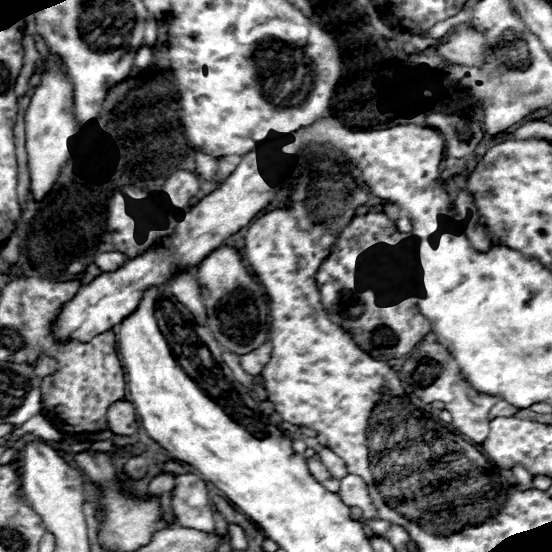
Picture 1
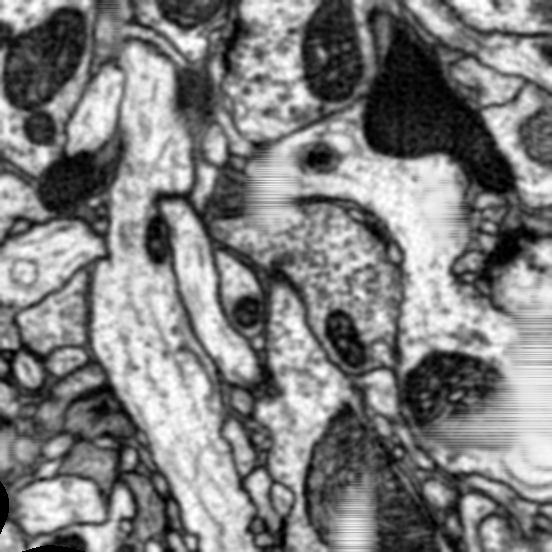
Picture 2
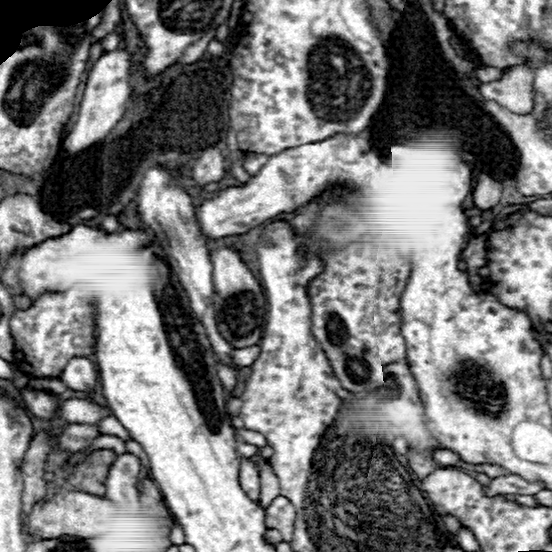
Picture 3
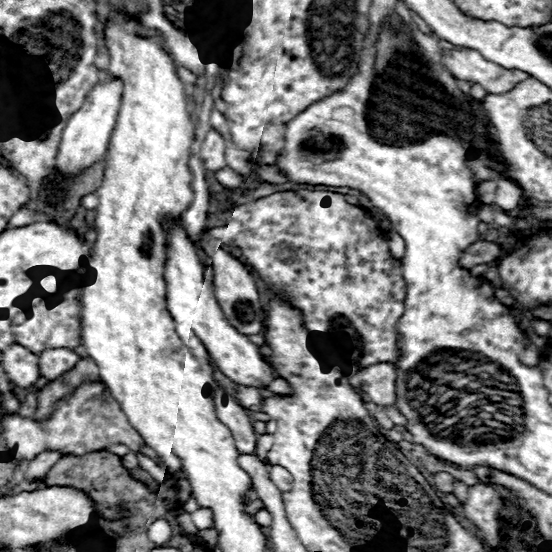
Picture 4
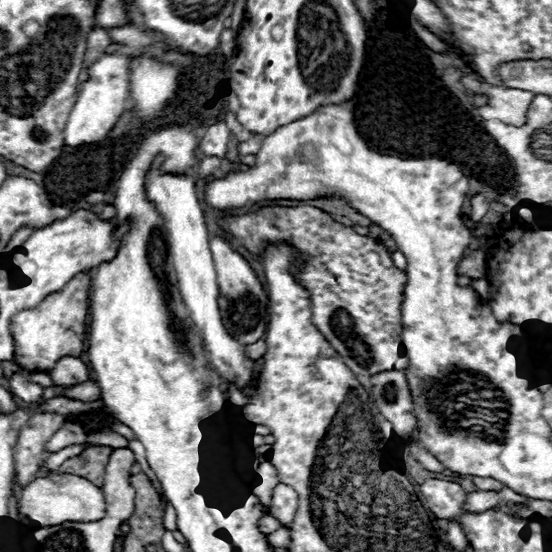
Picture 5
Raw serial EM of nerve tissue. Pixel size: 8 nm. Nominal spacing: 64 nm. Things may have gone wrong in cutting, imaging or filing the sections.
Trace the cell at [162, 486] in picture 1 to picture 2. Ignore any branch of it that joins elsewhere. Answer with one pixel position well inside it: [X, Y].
[99, 464]

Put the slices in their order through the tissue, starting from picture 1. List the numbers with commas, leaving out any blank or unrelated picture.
1, 3, 5, 2, 4

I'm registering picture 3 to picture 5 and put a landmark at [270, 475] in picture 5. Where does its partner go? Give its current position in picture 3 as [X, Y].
[268, 486]

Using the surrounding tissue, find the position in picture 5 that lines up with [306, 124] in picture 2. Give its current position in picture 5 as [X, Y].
[297, 112]

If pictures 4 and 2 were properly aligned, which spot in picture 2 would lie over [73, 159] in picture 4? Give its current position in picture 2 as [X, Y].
[76, 158]

